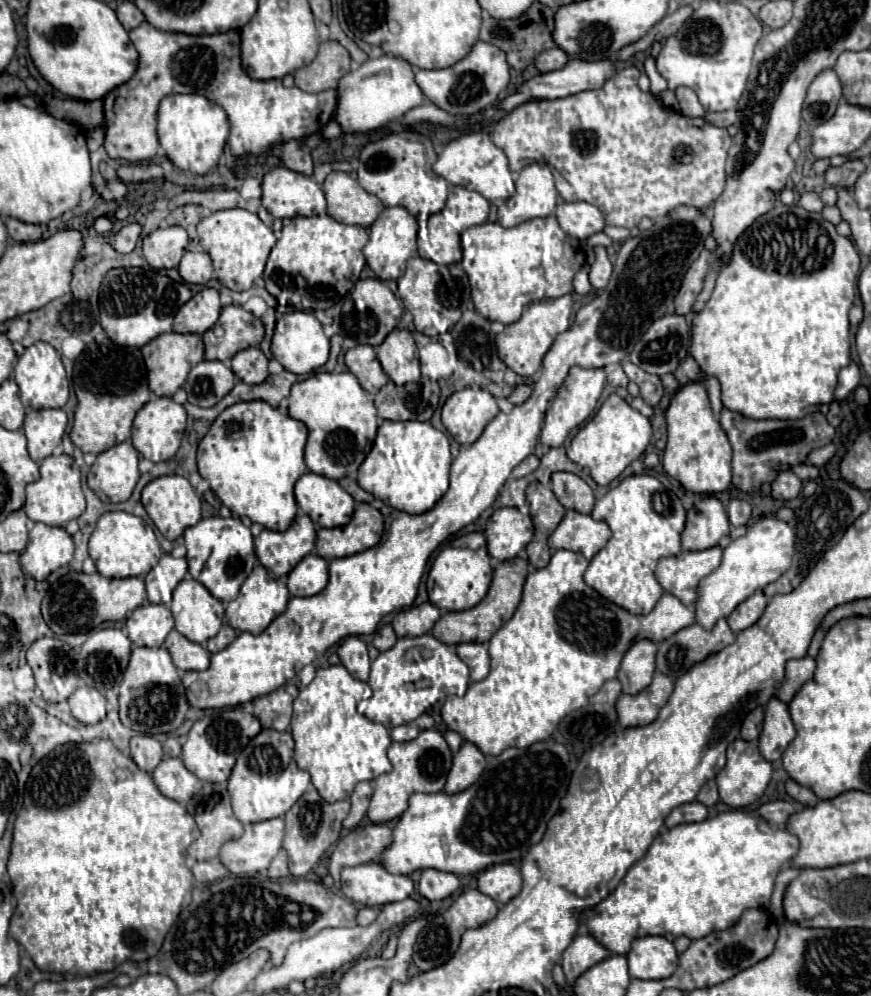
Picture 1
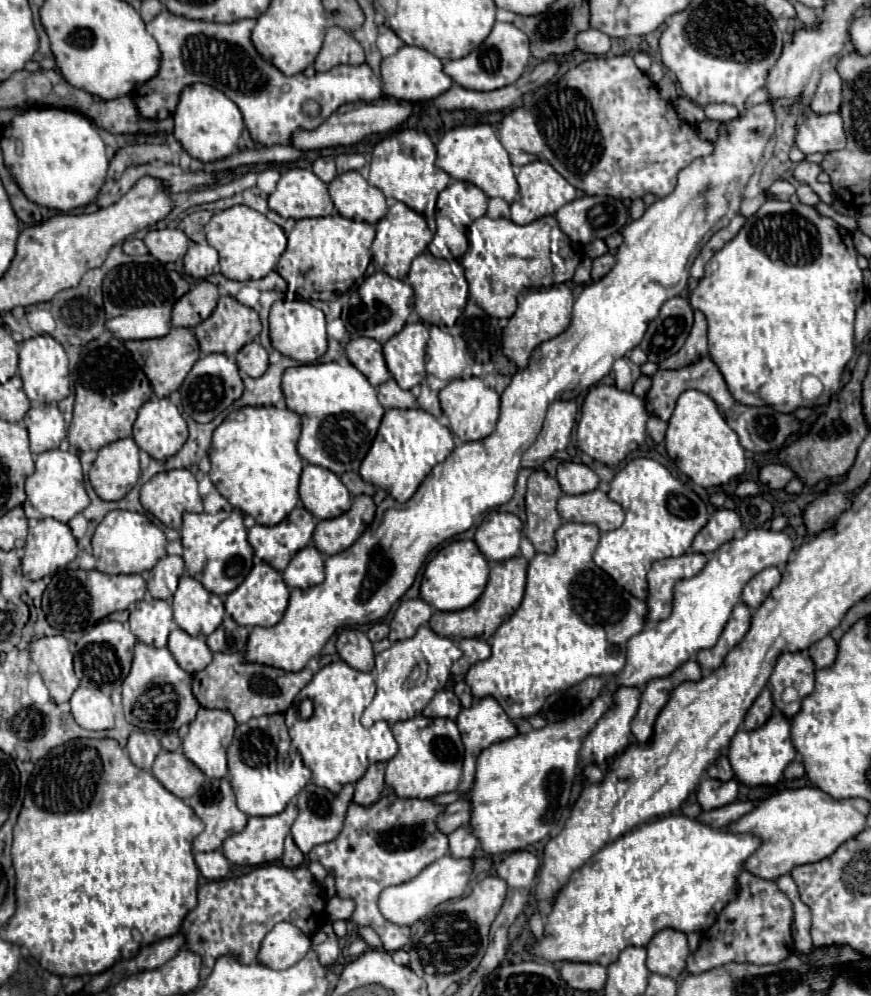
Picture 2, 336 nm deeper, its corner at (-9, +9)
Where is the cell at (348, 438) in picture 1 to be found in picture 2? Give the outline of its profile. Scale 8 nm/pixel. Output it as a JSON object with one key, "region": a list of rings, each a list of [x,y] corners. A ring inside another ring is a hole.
{"region":[[[346,355],[335,362],[287,368],[281,386],[287,408],[297,412],[303,422],[303,432],[297,444],[299,456],[309,464],[327,468],[339,476],[343,472],[359,470],[385,410],[377,400],[377,390]]]}

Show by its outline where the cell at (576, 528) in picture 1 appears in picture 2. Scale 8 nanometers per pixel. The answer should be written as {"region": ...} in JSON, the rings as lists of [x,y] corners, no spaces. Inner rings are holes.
{"region":[[[593,490],[577,496],[563,494],[557,504],[557,512],[565,522],[583,522],[583,524],[595,524],[601,532],[615,530],[621,526],[625,512],[623,508],[613,502],[607,492]]]}

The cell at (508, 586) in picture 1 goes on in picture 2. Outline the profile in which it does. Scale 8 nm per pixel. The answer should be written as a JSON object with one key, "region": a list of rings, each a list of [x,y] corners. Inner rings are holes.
{"region":[[[515,556],[505,562],[493,564],[491,572],[489,572],[489,580],[487,580],[487,588],[481,594],[481,598],[465,610],[433,612],[433,616],[429,620],[431,630],[453,642],[459,642],[461,638],[489,640],[495,634],[495,630],[519,608],[523,592],[525,592],[525,574],[527,574],[527,560],[523,556]]]}

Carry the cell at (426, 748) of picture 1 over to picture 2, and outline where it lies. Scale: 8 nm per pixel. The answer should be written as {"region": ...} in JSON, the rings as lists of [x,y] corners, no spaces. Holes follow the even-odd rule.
{"region":[[[417,716],[393,724],[393,736],[399,752],[387,762],[385,782],[401,798],[435,798],[443,792],[453,792],[461,782],[463,744],[461,734],[451,718]]]}

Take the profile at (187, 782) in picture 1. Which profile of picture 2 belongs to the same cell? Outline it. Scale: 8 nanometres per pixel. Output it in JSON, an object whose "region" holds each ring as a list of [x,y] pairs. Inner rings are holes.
{"region":[[[161,750],[153,762],[151,774],[177,798],[191,798],[203,784],[203,772],[185,758],[183,752]]]}

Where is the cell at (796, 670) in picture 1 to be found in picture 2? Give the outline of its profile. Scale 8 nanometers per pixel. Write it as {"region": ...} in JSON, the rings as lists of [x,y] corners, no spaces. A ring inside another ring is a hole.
{"region":[[[825,636],[823,640],[819,640],[813,646],[809,646],[807,652],[813,658],[813,662],[815,662],[817,668],[825,668],[825,666],[831,666],[835,662],[837,642],[831,636]]]}

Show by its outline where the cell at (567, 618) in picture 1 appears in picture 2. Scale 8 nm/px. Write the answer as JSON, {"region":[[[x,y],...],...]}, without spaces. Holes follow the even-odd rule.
{"region":[[[565,522],[555,532],[555,554],[535,554],[535,558],[529,562],[523,602],[515,614],[493,634],[491,658],[471,666],[465,676],[473,698],[481,700],[485,696],[493,696],[515,724],[531,714],[537,714],[545,698],[559,690],[567,690],[589,676],[611,678],[621,672],[625,666],[627,640],[645,628],[647,604],[617,586],[615,580],[593,562],[599,536],[601,532],[597,526],[577,522]]]}

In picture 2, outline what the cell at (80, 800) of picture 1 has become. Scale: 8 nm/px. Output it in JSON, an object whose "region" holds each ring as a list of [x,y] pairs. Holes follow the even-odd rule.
{"region":[[[77,738],[63,746],[53,748],[45,758],[41,758],[35,764],[35,770],[29,778],[23,808],[19,812],[15,830],[13,830],[13,868],[17,874],[17,910],[3,928],[3,940],[29,948],[31,956],[51,974],[57,976],[97,976],[105,970],[109,970],[115,962],[123,958],[133,958],[141,946],[153,944],[161,938],[173,936],[179,932],[181,922],[193,906],[197,906],[197,880],[199,870],[193,860],[191,842],[197,834],[201,834],[203,822],[195,816],[195,812],[175,794],[165,790],[151,772],[145,772],[137,768],[131,760],[127,750],[123,750],[117,740],[103,738],[103,740],[89,740],[89,738]]]}

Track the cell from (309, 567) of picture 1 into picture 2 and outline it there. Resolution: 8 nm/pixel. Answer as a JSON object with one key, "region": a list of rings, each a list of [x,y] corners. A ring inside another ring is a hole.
{"region":[[[305,546],[293,556],[293,562],[283,570],[285,584],[289,588],[311,588],[323,582],[323,556],[315,546]]]}

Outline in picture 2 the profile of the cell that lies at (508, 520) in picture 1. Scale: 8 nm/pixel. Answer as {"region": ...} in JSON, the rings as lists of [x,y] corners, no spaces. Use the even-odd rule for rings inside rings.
{"region":[[[489,512],[475,532],[475,544],[489,562],[503,562],[519,554],[523,522],[509,512]]]}

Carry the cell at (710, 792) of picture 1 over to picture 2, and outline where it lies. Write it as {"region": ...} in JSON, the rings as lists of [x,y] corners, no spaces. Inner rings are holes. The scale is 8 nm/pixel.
{"region":[[[719,756],[719,758],[707,768],[707,776],[715,778],[715,780],[723,780],[723,782],[731,780],[735,774],[733,774],[733,768],[731,768],[727,756]]]}

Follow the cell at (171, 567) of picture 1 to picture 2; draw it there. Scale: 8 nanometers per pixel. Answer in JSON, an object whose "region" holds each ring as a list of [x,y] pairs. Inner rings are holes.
{"region":[[[165,556],[155,564],[155,576],[153,576],[153,568],[149,570],[149,578],[147,578],[147,588],[151,592],[153,598],[157,600],[171,600],[177,588],[177,580],[179,576],[185,572],[183,566],[183,558],[181,556]]]}

